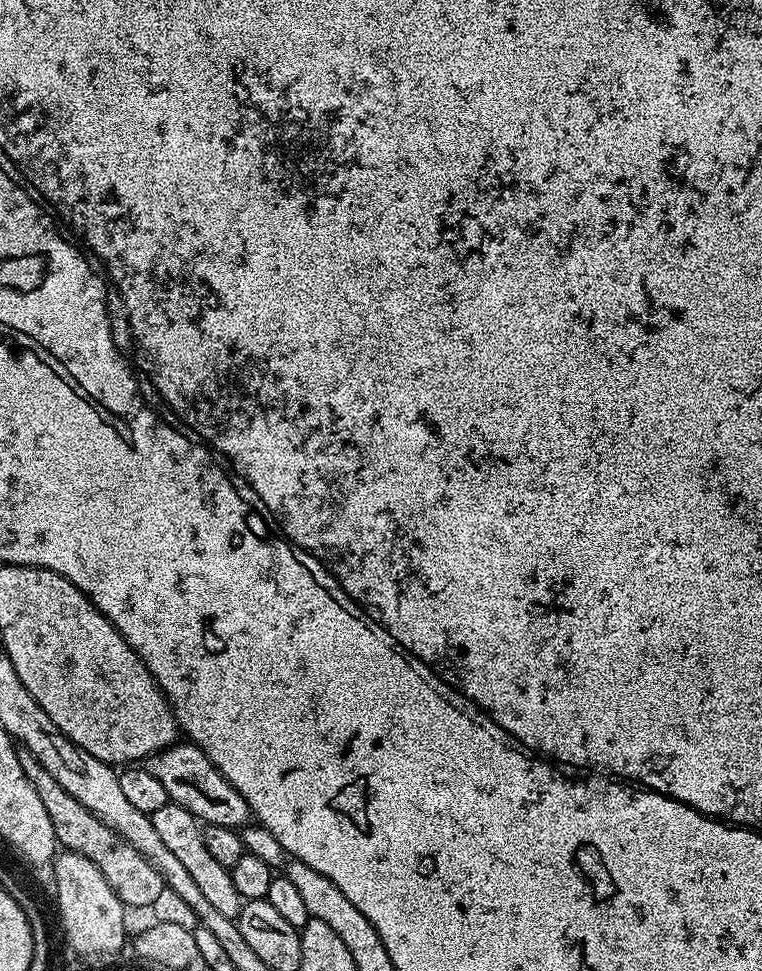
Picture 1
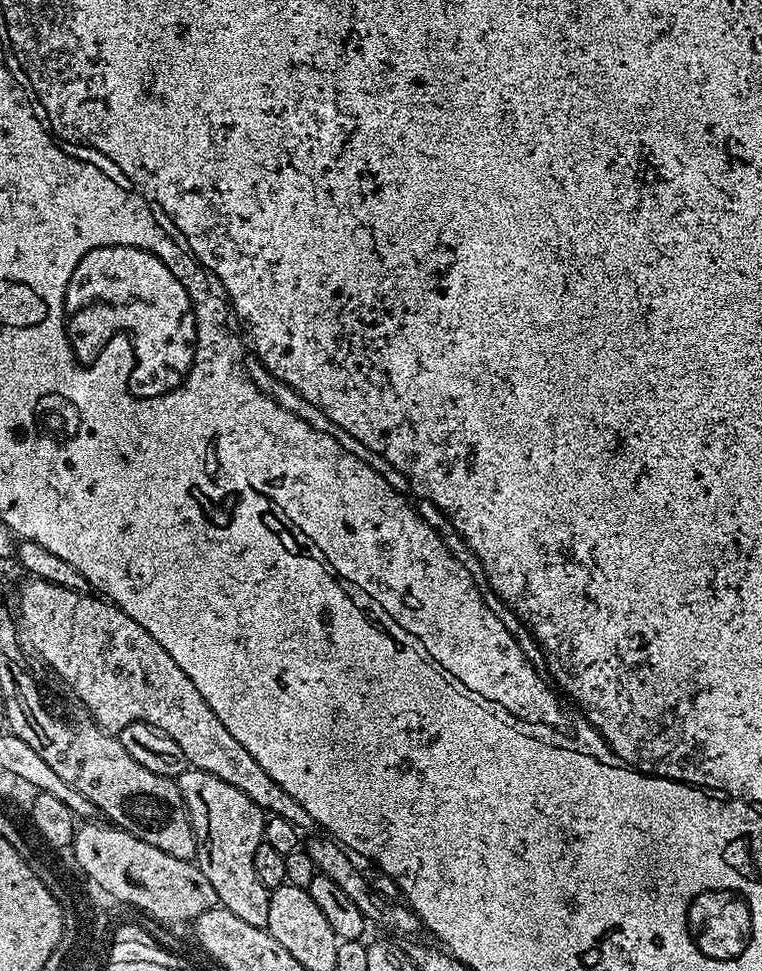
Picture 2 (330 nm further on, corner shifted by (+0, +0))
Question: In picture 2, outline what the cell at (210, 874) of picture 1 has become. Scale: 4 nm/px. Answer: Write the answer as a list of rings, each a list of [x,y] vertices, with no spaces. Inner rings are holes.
[[[189,766],[175,781],[196,835],[195,863],[206,874],[210,886],[214,886],[217,901],[242,922],[267,928],[270,889],[258,882],[258,873],[254,871],[254,850],[264,839],[265,811],[242,790],[222,782],[222,778],[214,778],[214,774],[206,774],[206,770]]]

